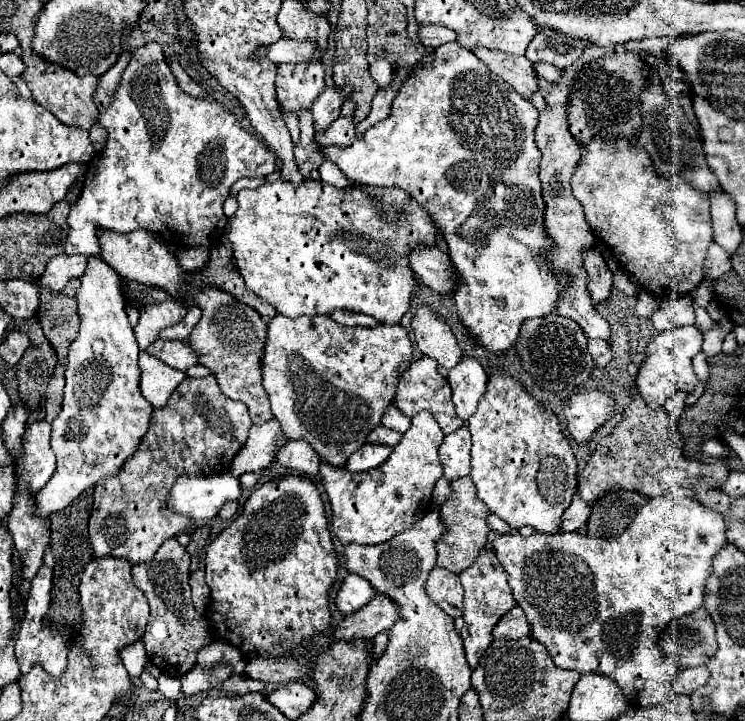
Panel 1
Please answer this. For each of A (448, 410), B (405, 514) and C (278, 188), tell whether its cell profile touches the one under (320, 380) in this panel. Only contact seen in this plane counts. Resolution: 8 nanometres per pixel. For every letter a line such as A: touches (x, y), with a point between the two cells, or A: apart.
A: touches (396, 386)
B: touches (332, 464)
C: touches (303, 315)

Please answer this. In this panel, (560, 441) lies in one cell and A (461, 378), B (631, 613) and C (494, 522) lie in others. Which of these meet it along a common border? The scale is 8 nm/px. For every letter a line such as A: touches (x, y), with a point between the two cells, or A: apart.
A: touches (480, 397)
B: touches (547, 532)
C: touches (501, 518)

